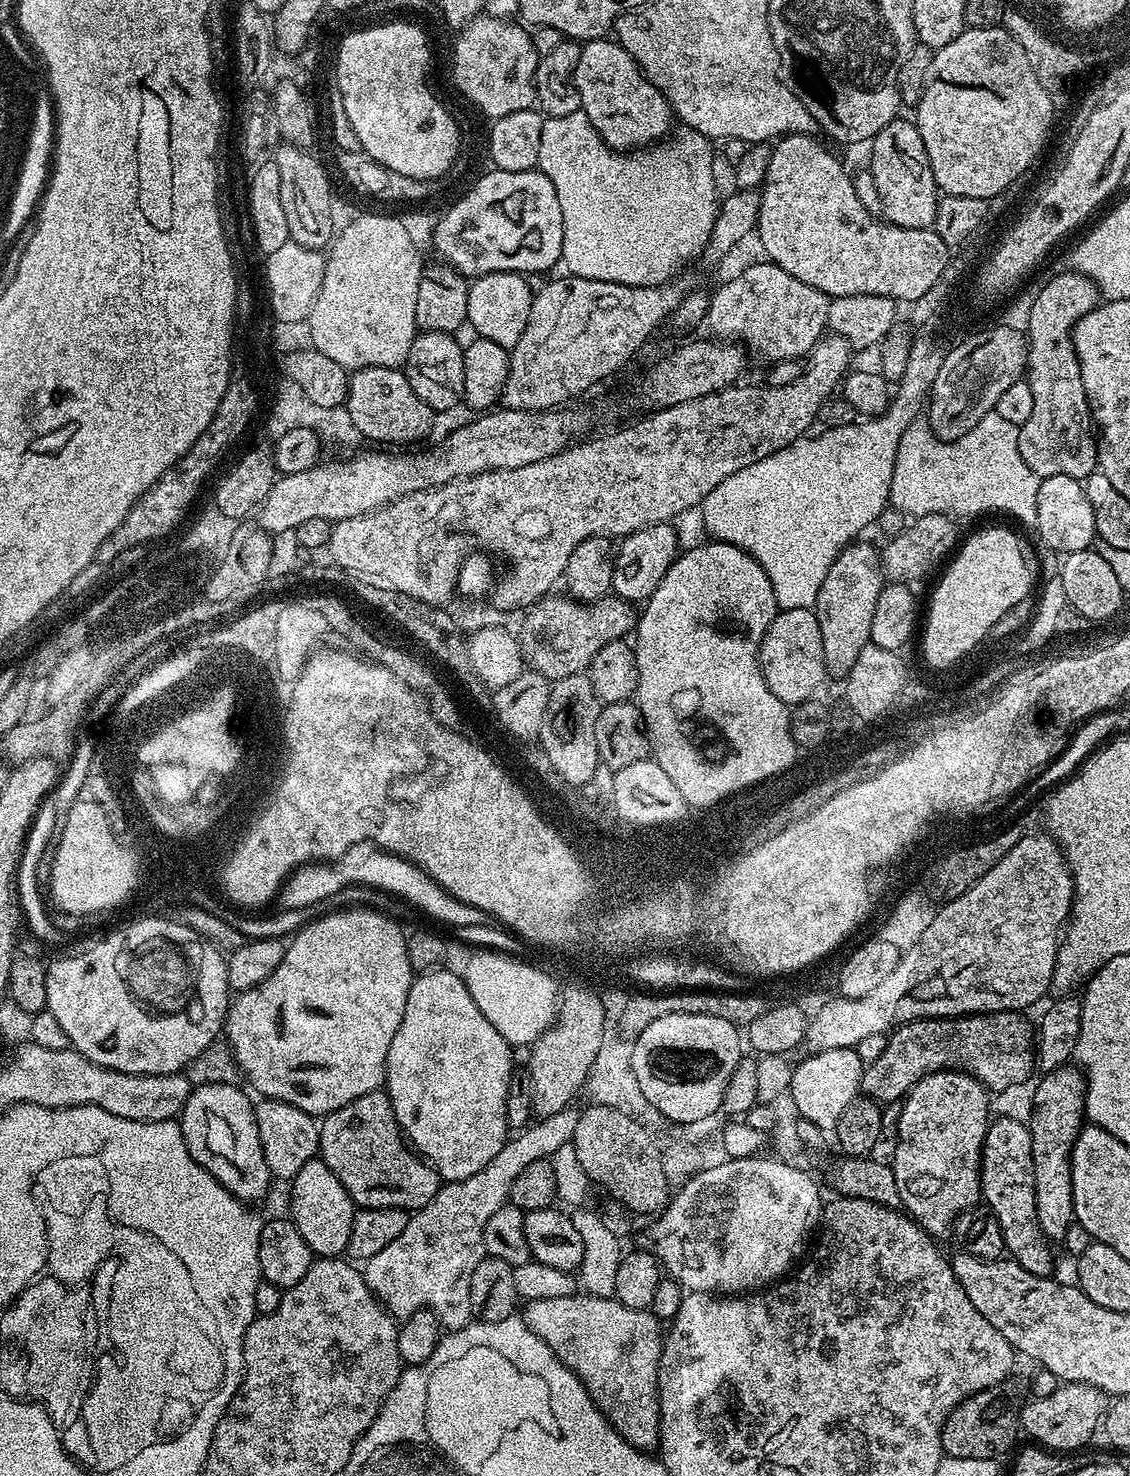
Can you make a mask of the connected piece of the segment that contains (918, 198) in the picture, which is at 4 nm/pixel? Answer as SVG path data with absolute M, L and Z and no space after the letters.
M891 122L872 138L870 147L868 171L877 183L878 196L882 199L881 217L887 223L903 228L932 228L936 223L940 191L936 187L936 179L925 148L916 146L906 150L892 134Z

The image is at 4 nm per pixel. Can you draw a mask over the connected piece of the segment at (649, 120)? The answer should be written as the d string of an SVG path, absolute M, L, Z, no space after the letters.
M608 39L590 40L581 47L576 67L578 104L610 149L636 150L664 136L670 116L669 102L647 79L635 57L615 39Z

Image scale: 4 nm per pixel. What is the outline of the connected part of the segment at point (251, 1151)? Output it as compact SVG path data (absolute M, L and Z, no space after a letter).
M235 1084L193 1087L178 1123L190 1154L232 1196L252 1202L268 1192L270 1177L262 1158L253 1101L248 1101Z

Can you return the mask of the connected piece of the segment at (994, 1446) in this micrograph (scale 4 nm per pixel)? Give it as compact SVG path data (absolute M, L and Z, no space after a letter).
M1012 1383L995 1384L975 1392L950 1413L940 1431L940 1447L945 1457L996 1460L1013 1451L1016 1431L1019 1433L1022 1428L1022 1399L1019 1386Z

